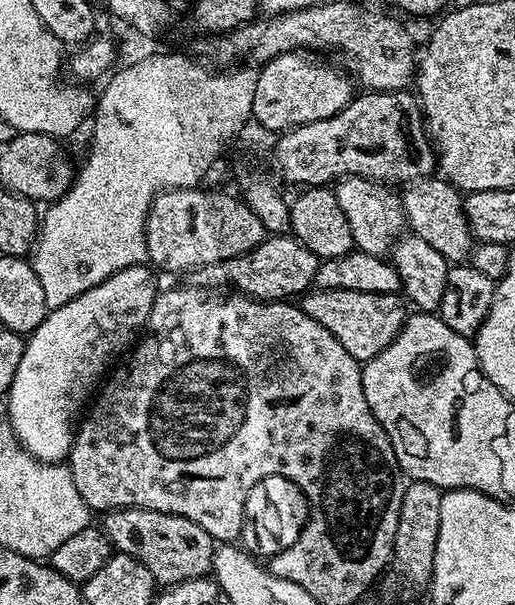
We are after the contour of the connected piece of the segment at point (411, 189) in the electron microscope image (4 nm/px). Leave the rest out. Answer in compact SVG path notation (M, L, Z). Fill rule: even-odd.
M434 174L423 176L403 187L400 199L405 223L413 235L424 238L428 246L440 250L448 261L462 262L469 257L476 241L466 221L466 211L462 209L463 193L449 180Z

